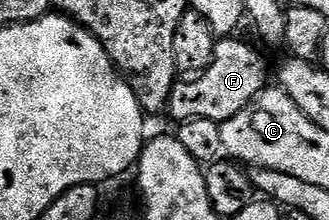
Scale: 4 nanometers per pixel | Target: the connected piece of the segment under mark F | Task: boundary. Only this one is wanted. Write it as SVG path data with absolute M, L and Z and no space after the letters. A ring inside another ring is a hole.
M223 36L215 43L215 59L209 68L190 80L176 81L166 113L172 114L176 123L200 118L222 124L254 102L267 85L267 66L262 56L249 43L242 42L239 36Z

